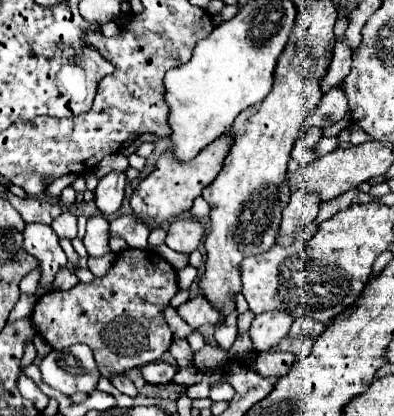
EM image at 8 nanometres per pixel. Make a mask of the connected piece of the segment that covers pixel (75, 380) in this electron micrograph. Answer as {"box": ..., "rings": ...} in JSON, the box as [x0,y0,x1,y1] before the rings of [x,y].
{"box":[40,344,100,394],"rings":[[[76,344],[64,350],[52,350],[40,362],[42,378],[54,390],[62,394],[74,392],[94,392],[100,372],[94,362],[92,350],[84,344]]]}

